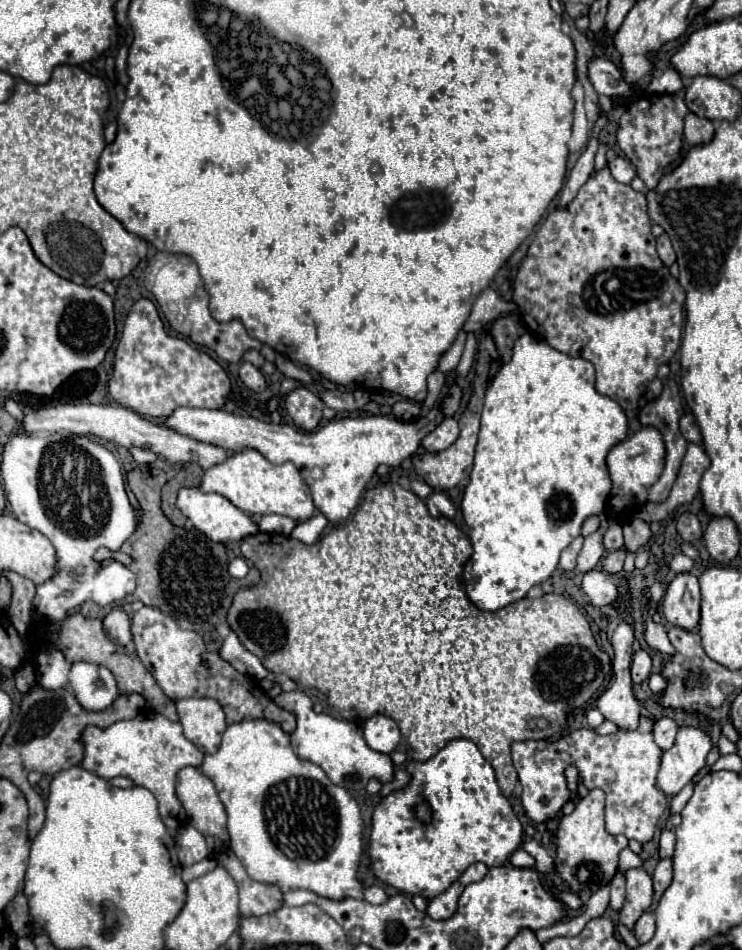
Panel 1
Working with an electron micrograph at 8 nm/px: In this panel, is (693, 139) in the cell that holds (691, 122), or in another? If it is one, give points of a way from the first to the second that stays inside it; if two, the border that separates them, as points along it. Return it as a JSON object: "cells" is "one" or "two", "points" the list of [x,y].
{"cells":"one","points":[[691,131]]}

